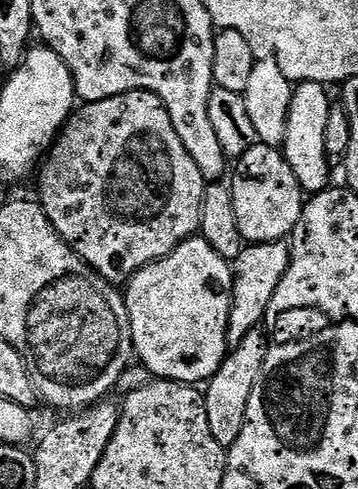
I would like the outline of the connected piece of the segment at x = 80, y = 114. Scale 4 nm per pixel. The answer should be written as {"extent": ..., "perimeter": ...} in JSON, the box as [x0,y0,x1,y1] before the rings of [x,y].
{"extent":[38,90,206,283],"perimeter":[[[128,90],[125,94],[110,96],[106,100],[83,103],[68,119],[64,129],[56,137],[52,149],[46,155],[46,161],[39,167],[39,174],[40,195],[38,195],[38,201],[40,207],[46,212],[50,224],[54,224],[58,236],[62,236],[62,240],[66,240],[68,247],[79,258],[86,260],[86,264],[90,264],[90,268],[97,270],[107,282],[127,283],[128,279],[134,277],[139,270],[146,268],[151,262],[162,260],[167,254],[174,252],[174,248],[181,246],[187,238],[193,237],[199,231],[206,185],[204,177],[202,172],[198,172],[198,164],[194,164],[194,160],[190,160],[190,152],[186,152],[186,148],[182,145],[182,136],[178,136],[162,100],[145,90]]]}

